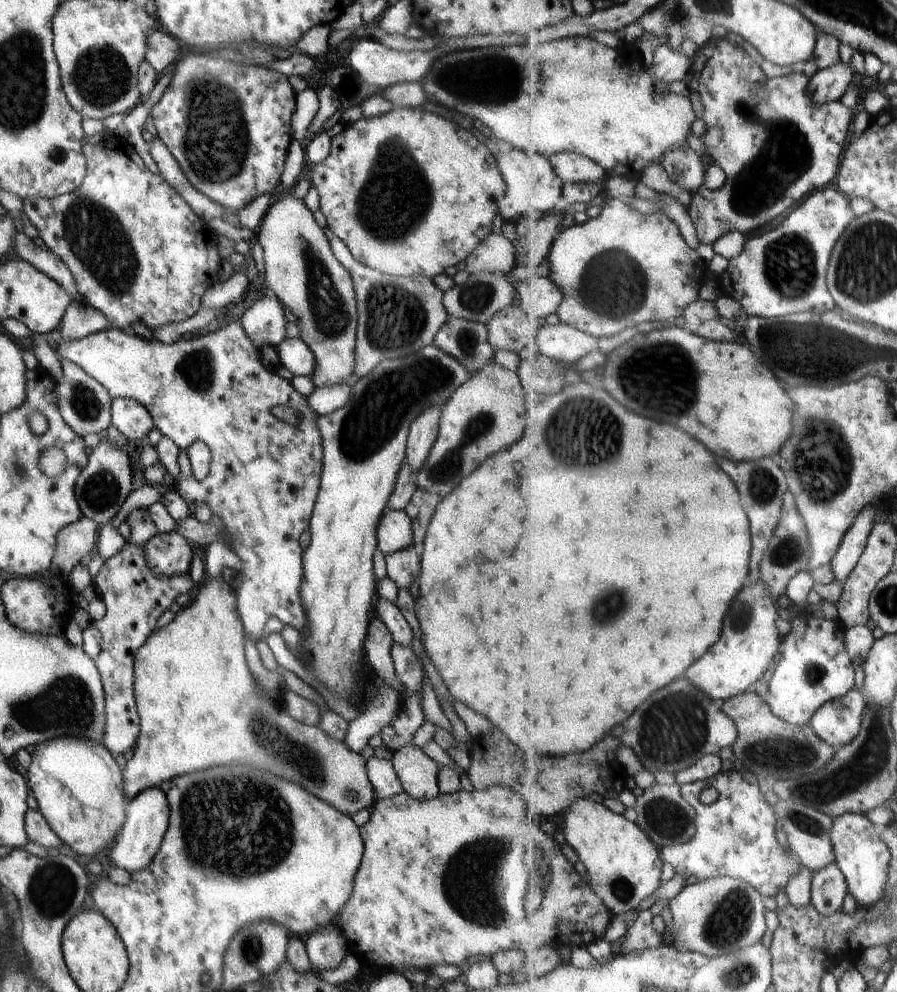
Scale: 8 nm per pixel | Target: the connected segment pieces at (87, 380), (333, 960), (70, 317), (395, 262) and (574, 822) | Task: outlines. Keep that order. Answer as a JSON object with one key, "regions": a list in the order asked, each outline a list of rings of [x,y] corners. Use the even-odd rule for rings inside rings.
{"regions":[[[[69,360],[59,361],[62,382],[56,383],[56,406],[62,420],[80,436],[103,435],[111,424],[111,398],[106,389]]],[[[335,923],[334,928],[331,931],[327,930],[322,933],[310,933],[306,936],[302,936],[301,939],[304,940],[304,946],[306,946],[306,952],[310,964],[312,964],[315,972],[319,970],[332,970],[338,968],[338,966],[344,962],[344,958],[346,958],[346,955],[349,953],[346,936],[344,936],[344,934],[337,928]]],[[[76,300],[68,306],[62,318],[60,332],[62,332],[62,340],[82,340],[109,326],[110,322],[101,312],[82,300]]],[[[393,107],[390,112],[375,116],[374,118],[361,117],[344,128],[340,134],[331,138],[331,150],[328,158],[320,164],[315,164],[312,169],[312,180],[320,197],[320,211],[324,214],[327,227],[337,236],[356,258],[356,262],[377,270],[386,276],[411,277],[425,276],[433,278],[444,275],[444,270],[450,266],[457,266],[462,260],[468,258],[479,242],[486,240],[493,229],[499,226],[499,203],[506,194],[506,184],[497,167],[494,155],[494,146],[482,144],[471,132],[460,127],[455,122],[445,120],[433,113],[424,111],[422,108]]],[[[584,797],[575,799],[558,823],[565,830],[568,843],[578,850],[586,864],[595,892],[603,897],[615,916],[637,910],[642,900],[662,886],[664,853],[637,822],[616,814],[605,803]]]]}

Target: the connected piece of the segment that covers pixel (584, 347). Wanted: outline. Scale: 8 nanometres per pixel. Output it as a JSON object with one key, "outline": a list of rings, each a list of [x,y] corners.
{"outline":[[[555,320],[545,323],[538,344],[532,345],[539,345],[544,355],[567,366],[575,365],[576,360],[579,362],[592,350],[600,350],[598,337]]]}

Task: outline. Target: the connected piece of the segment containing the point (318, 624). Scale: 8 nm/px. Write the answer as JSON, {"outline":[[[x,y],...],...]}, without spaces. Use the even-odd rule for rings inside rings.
{"outline":[[[436,345],[425,346],[416,354],[404,356],[400,360],[380,362],[368,376],[360,377],[351,386],[350,400],[342,408],[318,416],[316,420],[322,439],[323,465],[320,490],[309,522],[310,542],[302,552],[304,580],[300,586],[300,598],[308,620],[304,632],[299,632],[304,658],[312,658],[312,662],[310,666],[302,666],[312,672],[320,684],[348,702],[362,702],[366,688],[363,642],[377,597],[378,579],[372,570],[372,558],[378,549],[376,526],[384,508],[387,508],[398,468],[406,456],[409,426],[424,410],[432,406],[444,406],[454,391],[472,374],[458,360],[436,348]]]}

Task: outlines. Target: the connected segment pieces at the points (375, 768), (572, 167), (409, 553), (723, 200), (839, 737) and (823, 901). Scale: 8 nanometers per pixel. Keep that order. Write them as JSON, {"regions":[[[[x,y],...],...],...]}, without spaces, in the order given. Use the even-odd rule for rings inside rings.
{"regions":[[[[370,758],[367,761],[368,780],[378,799],[392,798],[403,792],[393,761]]],[[[560,152],[552,155],[550,158],[552,166],[556,168],[556,174],[562,178],[565,184],[580,182],[604,182],[606,176],[605,168],[602,168],[598,162],[578,154],[577,152]]],[[[414,548],[398,550],[396,554],[385,556],[387,576],[397,588],[410,590],[414,578],[420,576],[420,559]]],[[[713,38],[712,42],[708,46],[702,47],[697,56],[693,58],[692,82],[690,82],[688,87],[694,92],[698,92],[702,97],[704,120],[702,122],[700,137],[702,142],[706,144],[708,153],[717,164],[723,167],[727,175],[726,183],[722,188],[710,190],[710,188],[702,187],[691,196],[689,209],[692,213],[692,218],[694,218],[694,224],[696,224],[696,228],[698,229],[700,240],[703,243],[714,245],[723,236],[731,232],[740,231],[744,234],[754,232],[757,228],[762,228],[762,226],[778,220],[780,216],[784,216],[794,206],[794,202],[796,204],[804,202],[811,195],[814,195],[815,192],[835,185],[843,164],[843,155],[846,151],[846,146],[848,146],[851,139],[850,130],[852,130],[852,122],[854,122],[854,110],[848,108],[848,106],[844,106],[840,101],[830,102],[830,104],[825,104],[824,106],[816,104],[814,97],[810,93],[811,80],[812,77],[806,76],[804,73],[792,73],[783,77],[770,77],[767,72],[762,70],[762,65],[758,64],[758,60],[750,52],[746,52],[742,46],[732,44],[726,38]]],[[[860,690],[849,691],[842,699],[826,703],[811,721],[812,728],[830,745],[850,744],[863,731],[867,696]]],[[[838,863],[815,873],[812,904],[819,908],[824,916],[832,916],[840,912],[840,908],[843,908],[848,898],[848,893],[850,894],[850,885]]]]}

